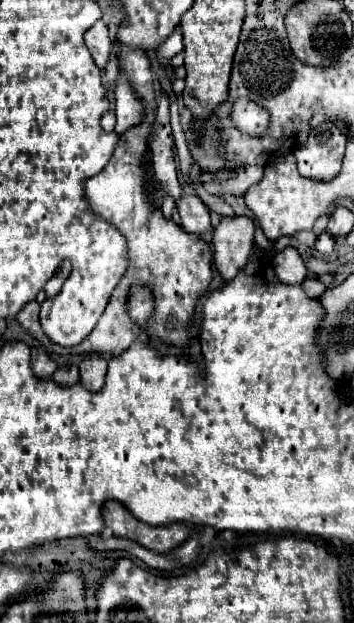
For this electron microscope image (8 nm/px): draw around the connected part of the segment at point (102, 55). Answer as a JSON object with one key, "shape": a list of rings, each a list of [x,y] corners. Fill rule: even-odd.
{"shape":[[[98,21],[88,33],[86,33],[86,47],[90,49],[90,53],[92,53],[92,59],[94,59],[94,63],[100,67],[100,69],[104,69],[106,67],[106,63],[108,63],[108,59],[110,59],[110,45],[112,45],[112,41],[110,41],[110,37],[108,37],[108,27],[106,27],[106,23],[104,21]]]}

